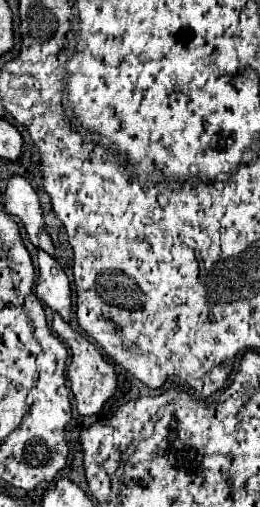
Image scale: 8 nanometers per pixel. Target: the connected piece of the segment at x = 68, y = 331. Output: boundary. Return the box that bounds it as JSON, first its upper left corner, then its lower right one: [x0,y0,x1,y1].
[52,314,116,416]

